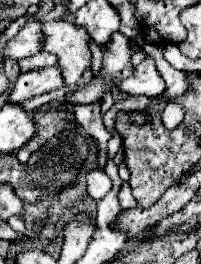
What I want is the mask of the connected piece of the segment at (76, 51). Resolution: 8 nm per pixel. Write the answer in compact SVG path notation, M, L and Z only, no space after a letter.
M47 20L43 26L45 50L57 54L59 66L65 78L65 84L77 84L85 70L91 68L91 36L79 24L65 20Z

